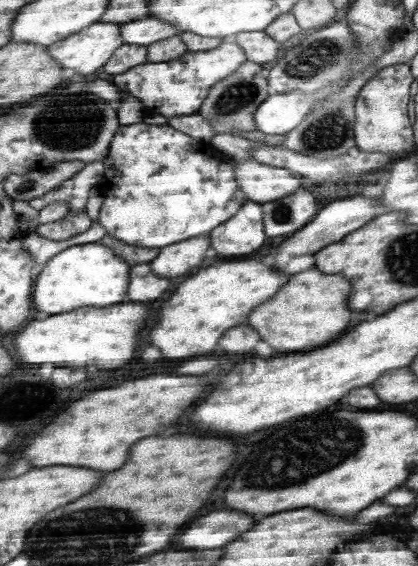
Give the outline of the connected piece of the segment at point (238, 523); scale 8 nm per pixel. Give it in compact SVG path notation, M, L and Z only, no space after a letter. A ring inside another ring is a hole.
M229 509L211 511L185 527L179 537L181 549L215 549L231 543L239 533L247 531L255 519Z

